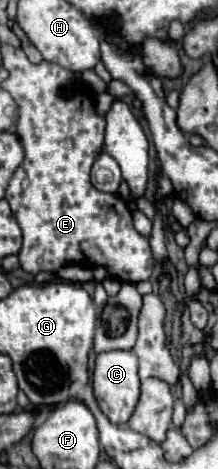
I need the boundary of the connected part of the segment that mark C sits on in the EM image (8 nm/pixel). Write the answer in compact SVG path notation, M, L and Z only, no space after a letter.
M106 351L96 357L94 377L92 377L94 397L102 409L102 413L114 425L126 425L132 417L138 397L140 397L140 379L138 379L138 359L132 351Z

